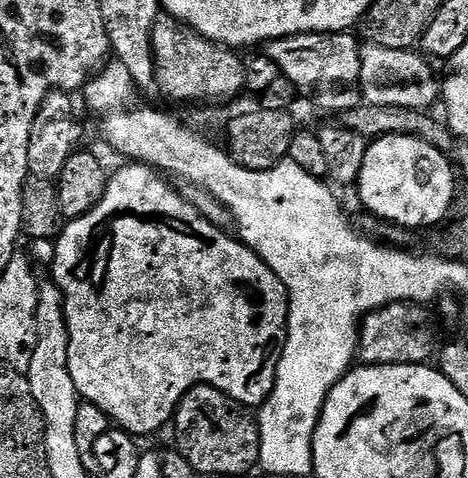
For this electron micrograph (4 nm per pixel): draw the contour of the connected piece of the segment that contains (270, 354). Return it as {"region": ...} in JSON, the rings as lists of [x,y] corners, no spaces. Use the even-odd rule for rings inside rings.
{"region":[[[132,162],[124,165],[126,168],[121,168],[118,172],[114,171],[109,178],[109,185],[103,194],[103,198],[99,198],[99,202],[89,213],[85,216],[80,216],[77,220],[68,221],[64,228],[57,236],[53,248],[53,273],[51,279],[53,283],[59,286],[59,290],[65,299],[65,318],[67,320],[67,334],[69,335],[69,345],[67,346],[67,366],[71,370],[71,382],[75,382],[75,390],[78,397],[86,404],[94,404],[99,406],[99,410],[103,410],[103,414],[109,416],[110,421],[120,431],[128,432],[134,438],[142,438],[141,436],[149,436],[152,432],[157,432],[161,427],[168,425],[172,421],[173,414],[176,412],[179,402],[187,394],[187,390],[191,390],[197,384],[206,384],[220,392],[226,392],[231,398],[235,398],[235,402],[246,406],[260,406],[267,397],[271,394],[273,383],[275,382],[275,374],[277,373],[277,363],[281,357],[281,347],[285,344],[285,331],[289,325],[289,295],[285,292],[283,282],[279,282],[279,278],[275,273],[268,268],[260,258],[257,257],[256,252],[252,252],[247,245],[241,243],[236,235],[225,233],[224,227],[213,224],[200,212],[193,203],[184,195],[181,196],[168,184],[170,181],[166,179],[162,173],[158,172],[156,168],[150,168],[147,164],[135,164]]]}

